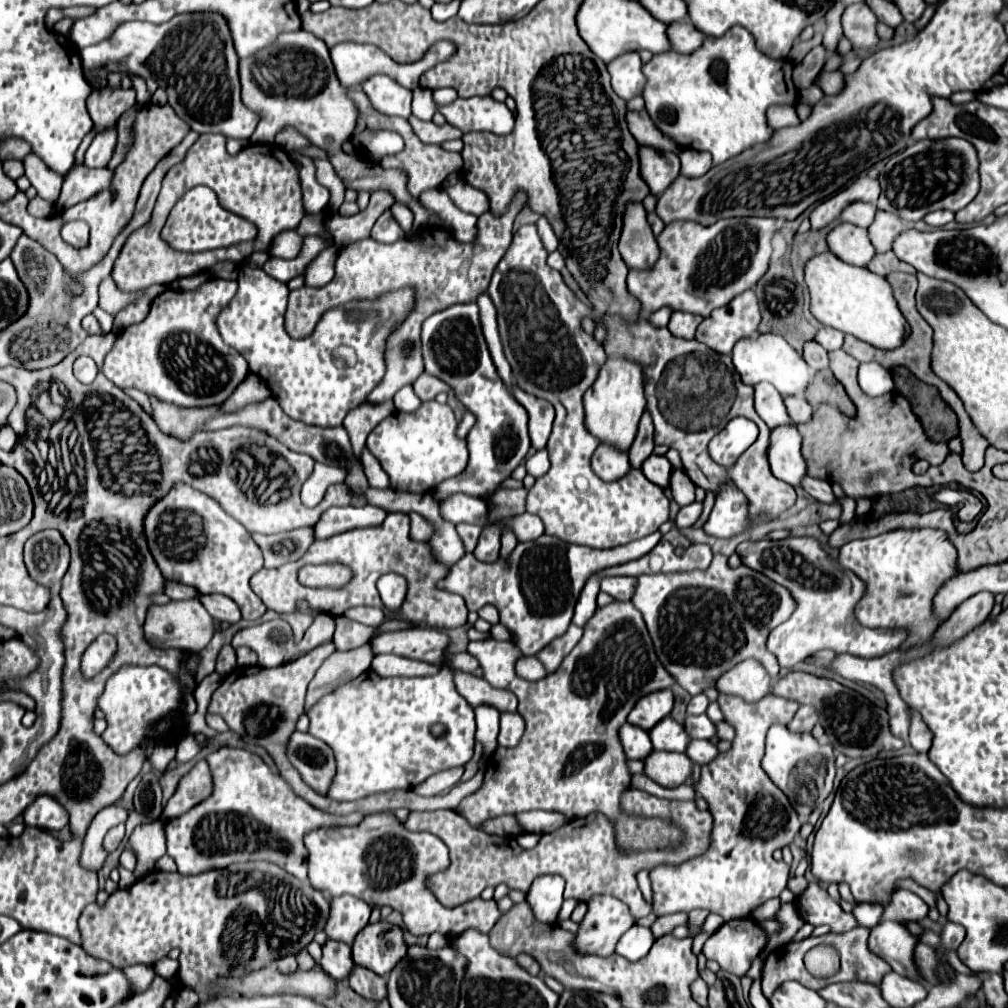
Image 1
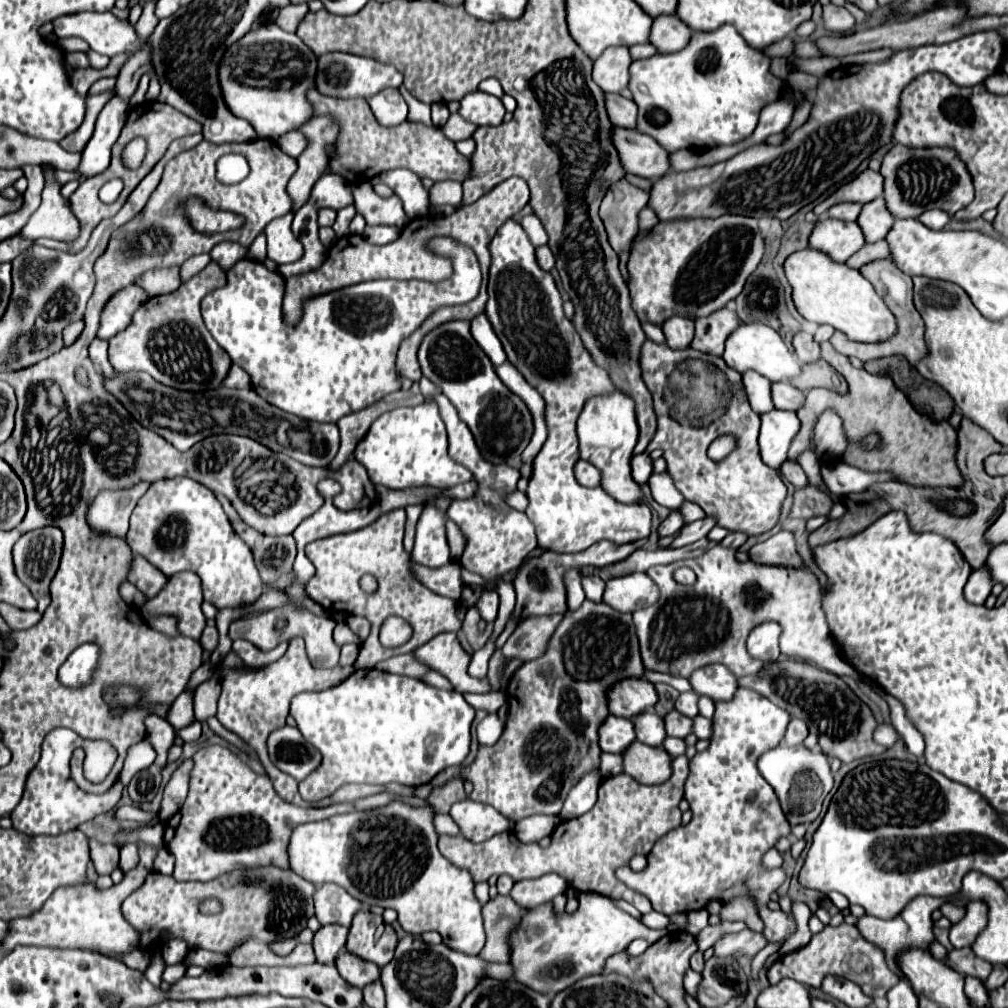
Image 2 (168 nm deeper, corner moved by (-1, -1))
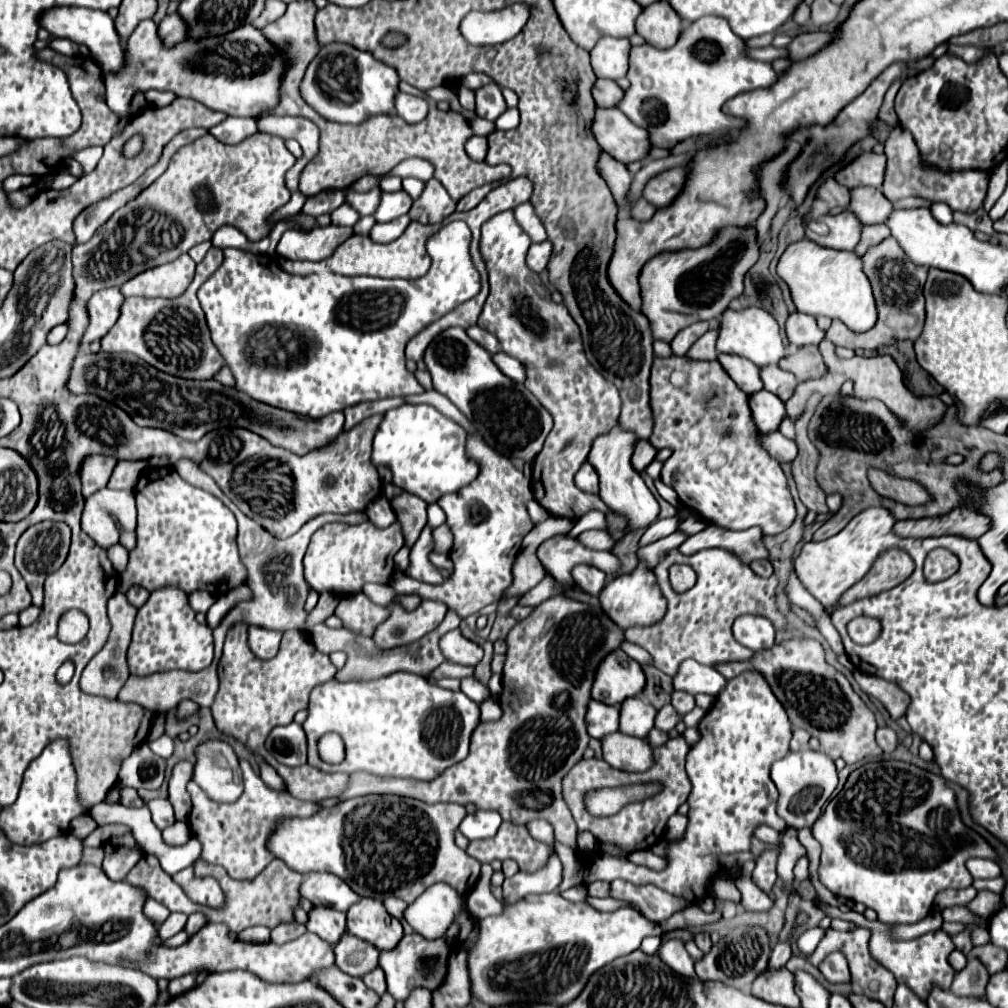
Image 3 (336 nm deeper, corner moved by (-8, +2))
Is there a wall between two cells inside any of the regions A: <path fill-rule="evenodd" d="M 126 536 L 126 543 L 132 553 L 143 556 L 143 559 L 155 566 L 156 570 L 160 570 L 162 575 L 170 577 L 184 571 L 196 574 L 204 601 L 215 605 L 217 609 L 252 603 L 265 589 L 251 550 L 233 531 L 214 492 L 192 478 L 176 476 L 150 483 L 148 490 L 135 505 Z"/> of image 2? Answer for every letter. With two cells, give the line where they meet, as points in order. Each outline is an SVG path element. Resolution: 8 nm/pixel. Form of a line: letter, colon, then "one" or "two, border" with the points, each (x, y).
A: one

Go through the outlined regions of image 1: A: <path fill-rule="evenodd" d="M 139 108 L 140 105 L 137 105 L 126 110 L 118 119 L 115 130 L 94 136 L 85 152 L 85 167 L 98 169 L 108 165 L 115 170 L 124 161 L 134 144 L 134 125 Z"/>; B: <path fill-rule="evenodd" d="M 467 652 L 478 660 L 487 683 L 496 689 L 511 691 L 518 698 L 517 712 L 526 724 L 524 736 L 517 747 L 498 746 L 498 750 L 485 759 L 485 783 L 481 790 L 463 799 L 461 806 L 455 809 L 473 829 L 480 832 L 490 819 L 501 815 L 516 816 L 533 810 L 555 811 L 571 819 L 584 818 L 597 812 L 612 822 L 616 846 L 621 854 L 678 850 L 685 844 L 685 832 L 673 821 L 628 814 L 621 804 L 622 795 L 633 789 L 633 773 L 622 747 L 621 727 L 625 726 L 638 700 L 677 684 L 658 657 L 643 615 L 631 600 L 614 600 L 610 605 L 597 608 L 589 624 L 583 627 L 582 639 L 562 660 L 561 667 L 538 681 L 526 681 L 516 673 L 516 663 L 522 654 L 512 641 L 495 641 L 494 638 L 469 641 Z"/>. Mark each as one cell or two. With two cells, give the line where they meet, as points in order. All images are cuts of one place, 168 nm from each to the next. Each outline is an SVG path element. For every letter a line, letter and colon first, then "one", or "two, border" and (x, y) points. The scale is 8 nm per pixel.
A: two, border (115, 130), (116, 141), (108, 164)
B: one

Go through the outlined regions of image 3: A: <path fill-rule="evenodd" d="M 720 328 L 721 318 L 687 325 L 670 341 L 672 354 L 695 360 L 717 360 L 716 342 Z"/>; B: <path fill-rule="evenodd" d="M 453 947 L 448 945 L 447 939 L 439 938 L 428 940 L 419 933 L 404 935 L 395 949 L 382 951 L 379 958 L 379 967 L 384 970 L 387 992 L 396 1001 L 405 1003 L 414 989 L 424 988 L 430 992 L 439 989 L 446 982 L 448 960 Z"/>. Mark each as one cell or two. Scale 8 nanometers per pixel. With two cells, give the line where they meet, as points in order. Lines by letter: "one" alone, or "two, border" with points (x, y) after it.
A: two, border (709, 321), (707, 329), (687, 350), (687, 355)
B: one

